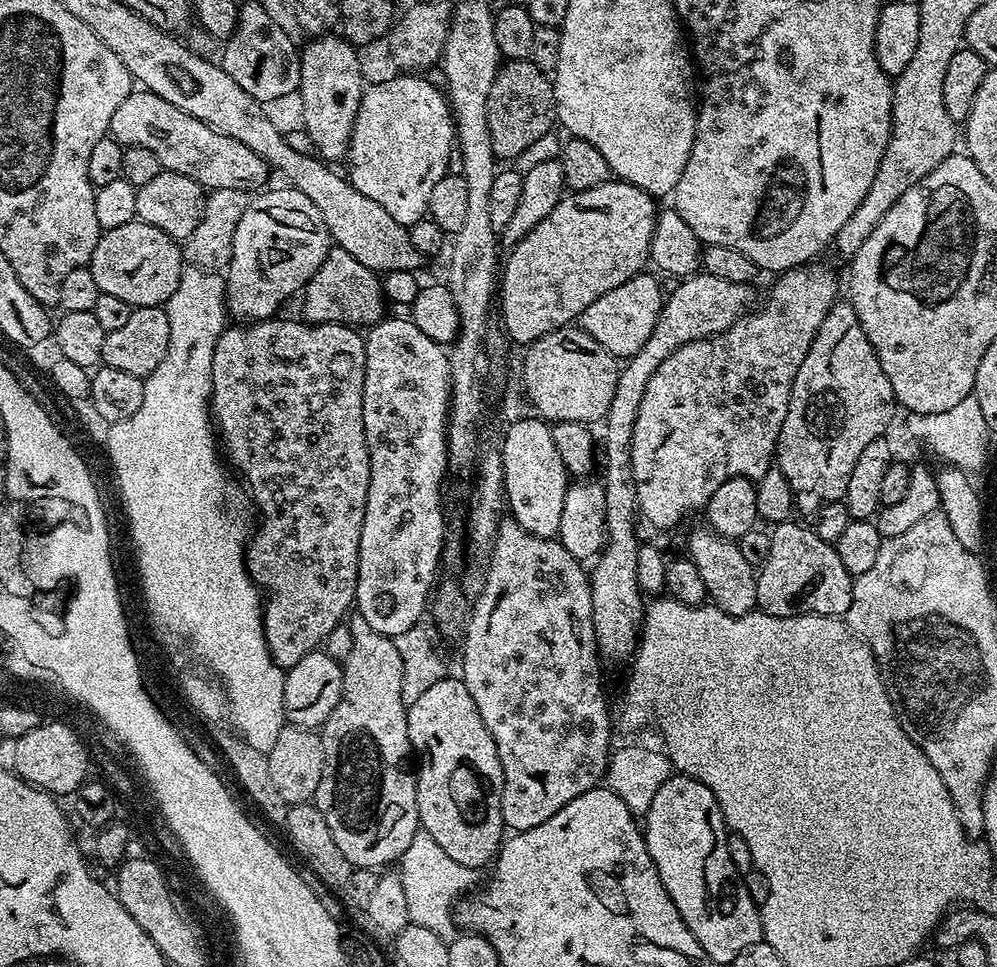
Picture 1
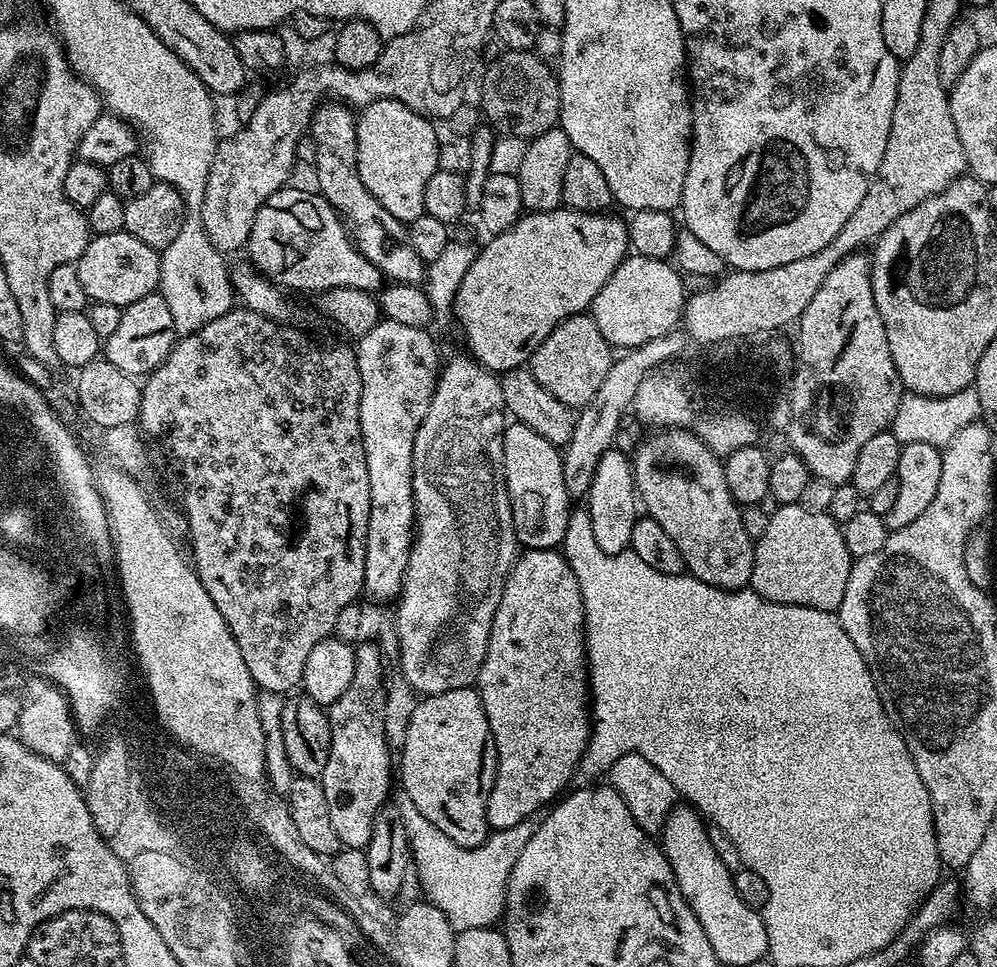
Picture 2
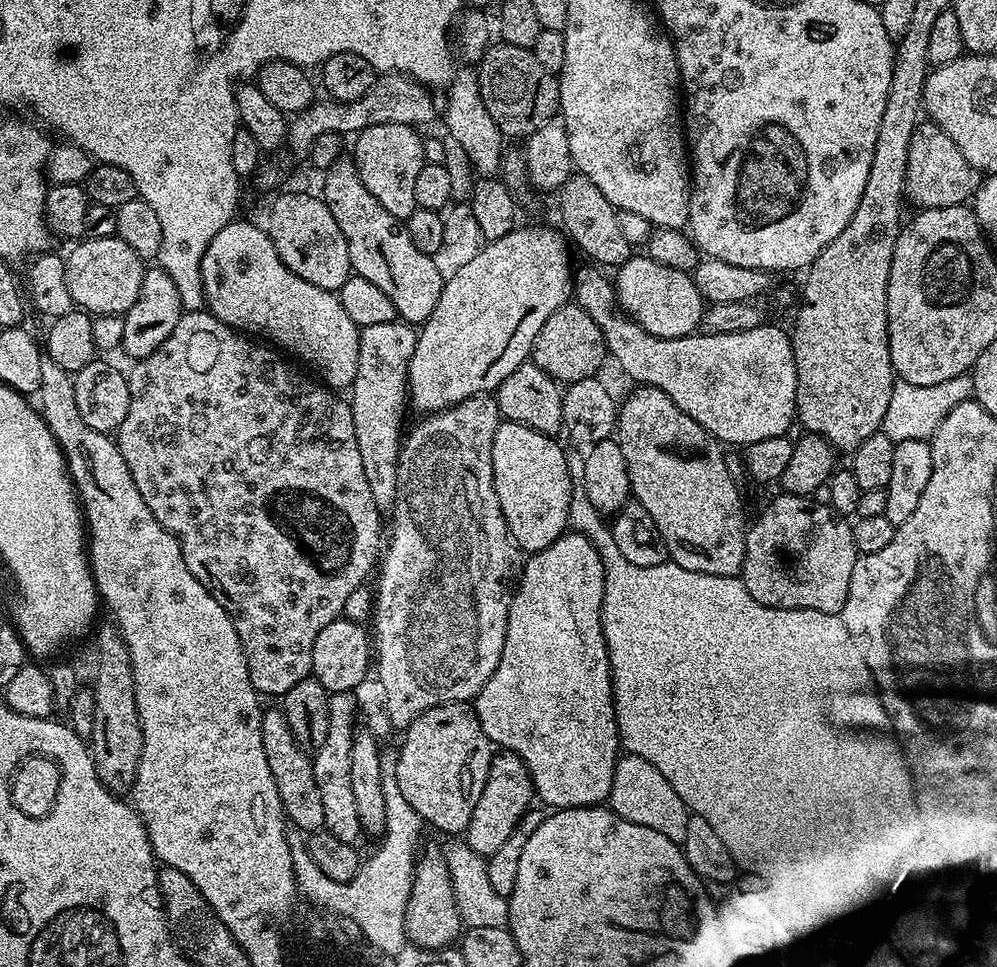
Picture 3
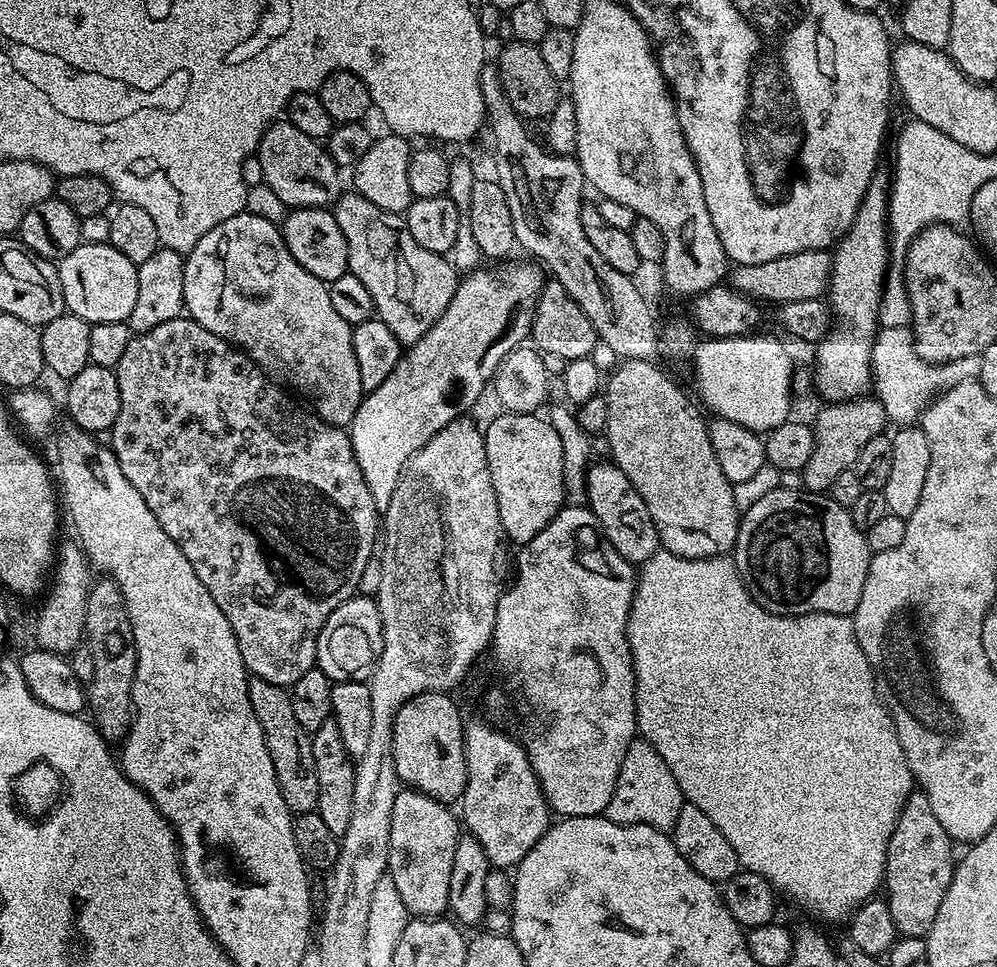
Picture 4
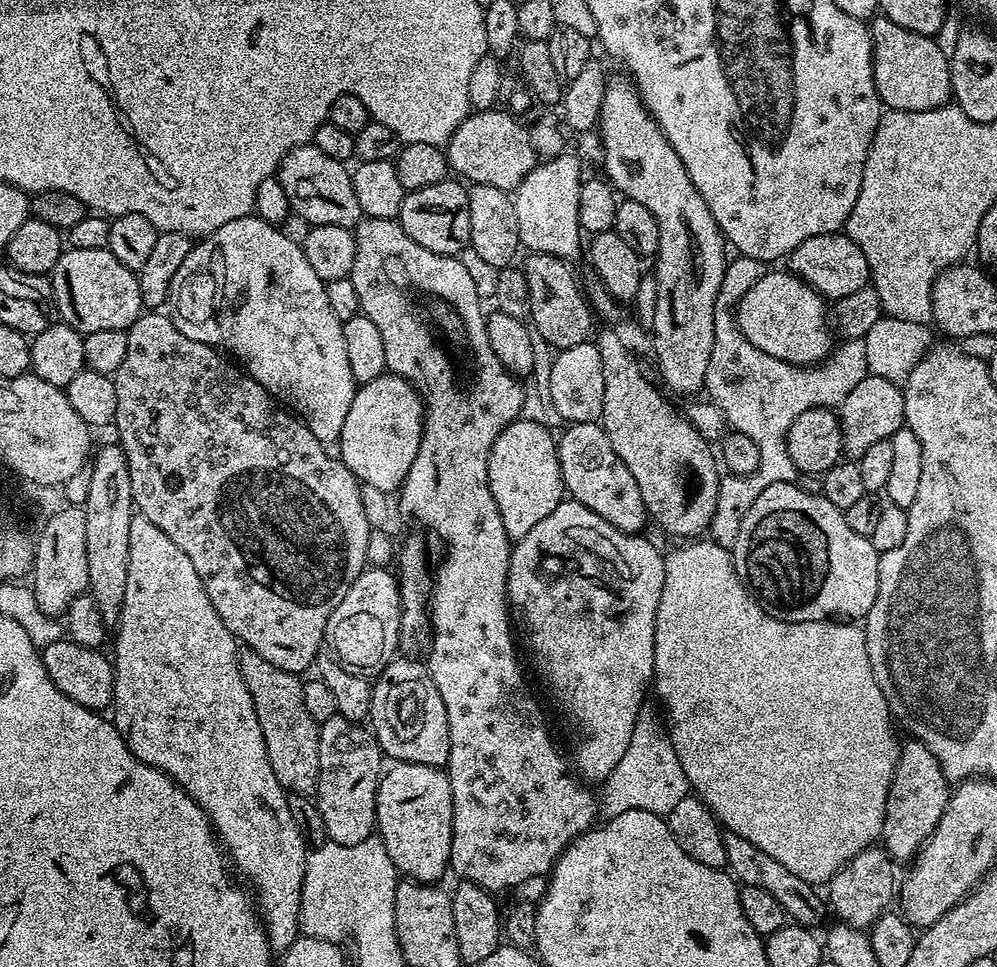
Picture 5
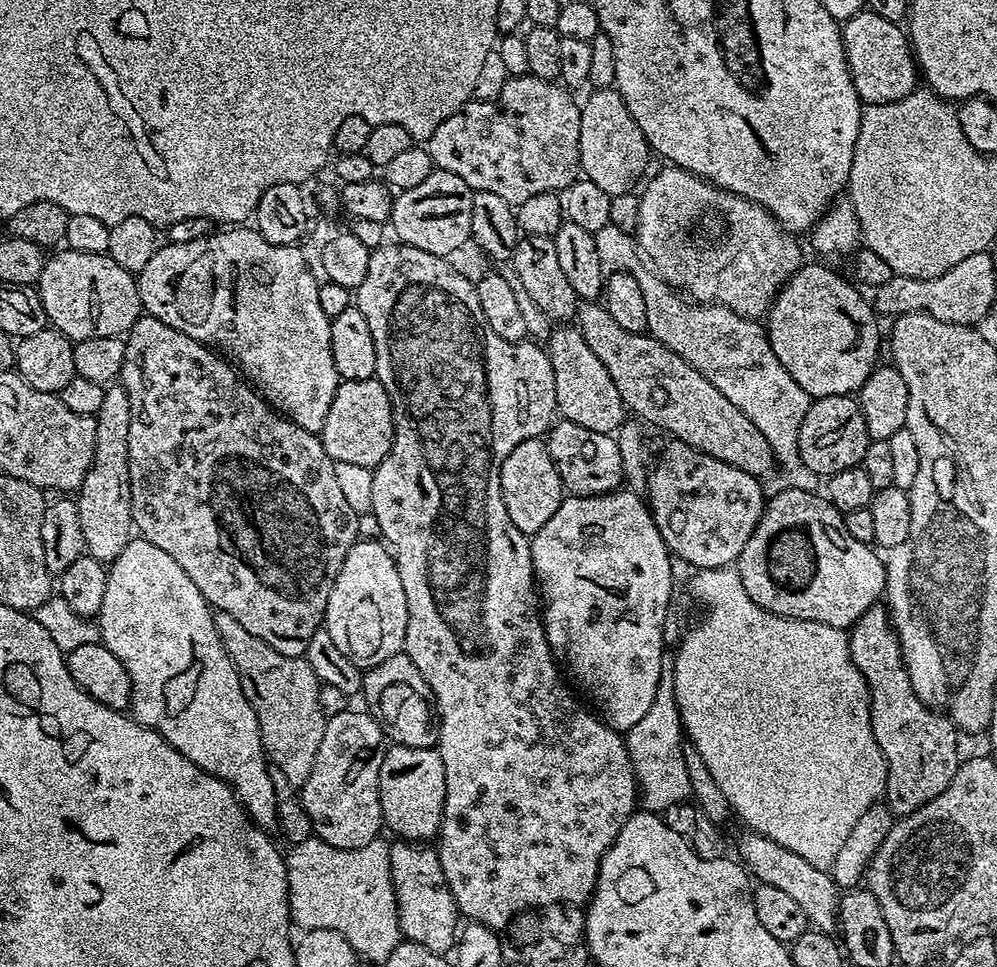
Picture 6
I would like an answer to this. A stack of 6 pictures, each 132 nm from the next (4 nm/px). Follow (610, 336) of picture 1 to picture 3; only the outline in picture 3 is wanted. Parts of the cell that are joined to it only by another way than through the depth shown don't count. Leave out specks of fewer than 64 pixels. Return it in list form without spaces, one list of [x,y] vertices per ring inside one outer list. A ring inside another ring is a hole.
[[[633,254],[625,264],[619,265],[616,274],[616,300],[642,330],[658,338],[682,338],[699,329],[706,301],[689,273],[662,266],[662,262],[654,262],[647,254]]]

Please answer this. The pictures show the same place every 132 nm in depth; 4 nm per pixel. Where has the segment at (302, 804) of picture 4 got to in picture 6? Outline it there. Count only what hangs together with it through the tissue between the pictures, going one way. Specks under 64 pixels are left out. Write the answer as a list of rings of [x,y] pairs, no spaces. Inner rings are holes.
[[[216,612],[212,621],[230,662],[234,662],[238,670],[238,682],[242,682],[242,694],[246,694],[246,702],[254,706],[254,718],[258,718],[258,730],[269,765],[282,770],[282,774],[286,774],[286,782],[290,782],[293,786],[304,785],[306,778],[310,778],[310,770],[314,770],[314,758],[318,758],[318,746],[322,746],[322,734],[326,723],[322,706],[318,706],[321,686],[319,678],[303,656],[278,654],[274,646],[266,646],[262,638],[254,638],[254,634],[243,628],[232,615]]]

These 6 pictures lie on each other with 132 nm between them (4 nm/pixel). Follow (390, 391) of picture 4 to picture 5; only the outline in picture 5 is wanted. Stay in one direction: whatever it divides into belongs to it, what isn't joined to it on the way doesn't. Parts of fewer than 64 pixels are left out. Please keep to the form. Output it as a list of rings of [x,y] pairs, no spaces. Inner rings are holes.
[[[385,374],[374,378],[374,382],[359,385],[354,394],[354,402],[350,402],[350,411],[346,414],[346,422],[342,422],[342,434],[338,445],[339,459],[353,472],[361,485],[369,484],[389,494],[395,493],[404,483],[406,474],[418,454],[418,446],[422,442],[424,429],[424,401],[416,393],[416,387],[401,376]]]

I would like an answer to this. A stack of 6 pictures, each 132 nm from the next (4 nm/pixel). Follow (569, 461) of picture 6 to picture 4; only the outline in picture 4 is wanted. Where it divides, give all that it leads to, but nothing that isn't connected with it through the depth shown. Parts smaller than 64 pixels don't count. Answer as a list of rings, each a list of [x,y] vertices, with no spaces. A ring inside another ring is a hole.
[[[593,463],[588,468],[587,507],[598,518],[604,537],[633,566],[642,566],[654,553],[661,551],[660,535],[654,526],[654,518],[650,518],[650,510],[646,510],[646,502],[642,502],[642,494],[634,490],[630,478],[622,474],[617,464]]]

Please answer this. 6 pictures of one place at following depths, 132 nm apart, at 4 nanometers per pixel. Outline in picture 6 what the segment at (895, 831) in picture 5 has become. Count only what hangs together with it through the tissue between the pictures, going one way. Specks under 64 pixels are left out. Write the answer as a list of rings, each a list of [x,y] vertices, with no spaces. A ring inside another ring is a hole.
[[[873,606],[866,610],[852,625],[848,645],[852,661],[868,683],[870,726],[888,764],[883,799],[893,817],[909,816],[938,798],[954,782],[954,774],[958,774],[962,763],[960,744],[956,741],[958,729],[943,712],[926,707],[918,698],[910,684],[887,607]]]

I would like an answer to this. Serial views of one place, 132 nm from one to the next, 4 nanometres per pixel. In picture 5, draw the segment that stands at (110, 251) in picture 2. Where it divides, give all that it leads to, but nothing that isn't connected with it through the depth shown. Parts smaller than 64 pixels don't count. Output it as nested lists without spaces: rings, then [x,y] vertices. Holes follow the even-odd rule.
[[[68,248],[61,252],[50,279],[59,319],[81,334],[94,330],[127,330],[142,315],[144,299],[140,296],[137,273],[122,266],[107,248]]]

